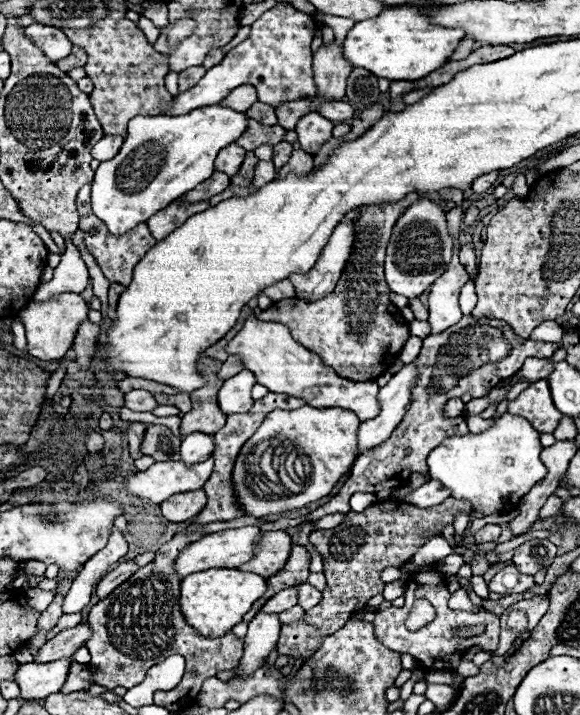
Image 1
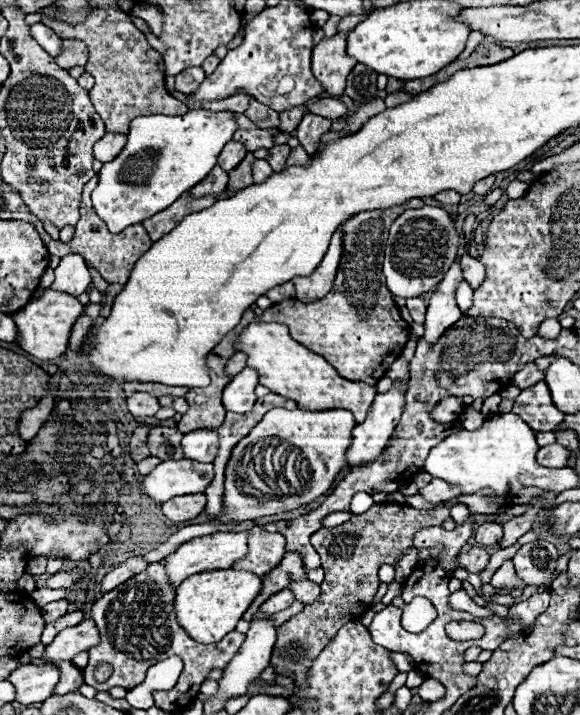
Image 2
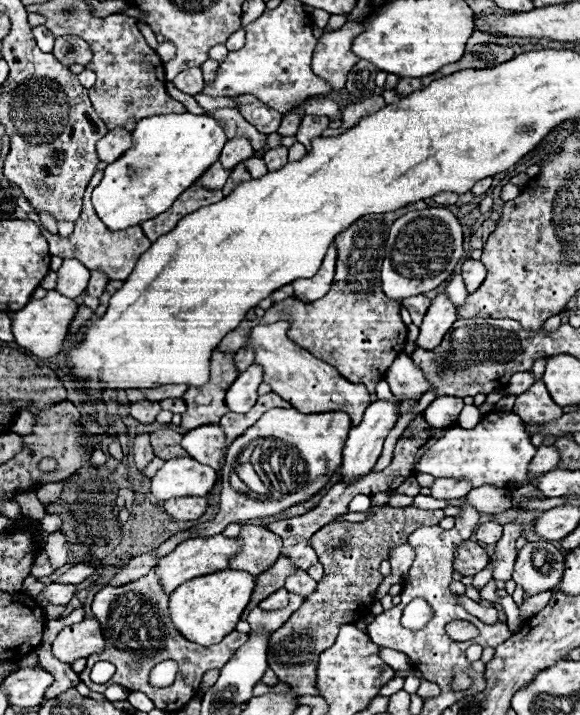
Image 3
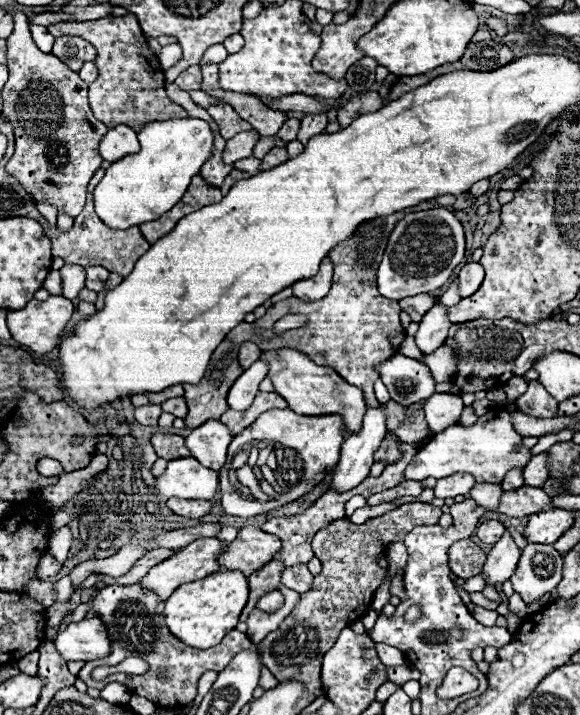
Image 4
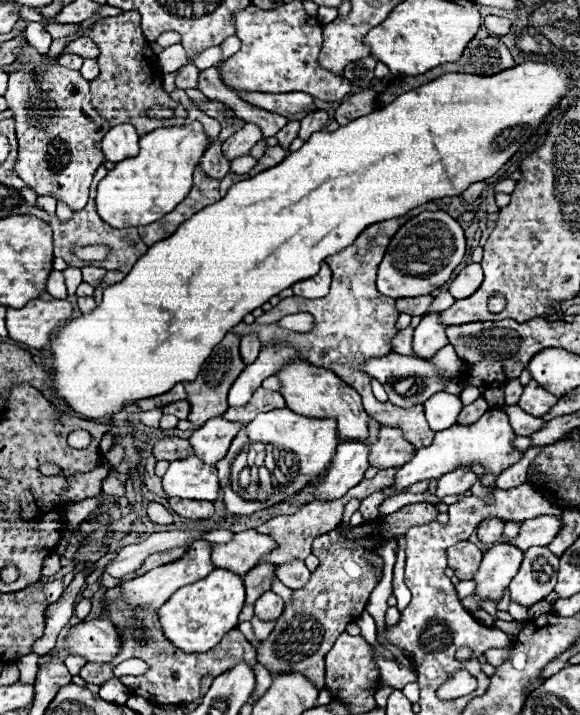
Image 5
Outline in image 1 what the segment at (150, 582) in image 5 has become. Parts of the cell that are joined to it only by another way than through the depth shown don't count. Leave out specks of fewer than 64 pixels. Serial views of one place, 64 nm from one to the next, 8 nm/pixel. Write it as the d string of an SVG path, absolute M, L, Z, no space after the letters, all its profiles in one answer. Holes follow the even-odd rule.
M242 526L242 528L230 528L230 530L208 534L180 552L176 562L176 572L180 576L188 576L192 572L208 570L208 568L238 568L254 556L254 548L260 538L262 538L262 530L258 526Z

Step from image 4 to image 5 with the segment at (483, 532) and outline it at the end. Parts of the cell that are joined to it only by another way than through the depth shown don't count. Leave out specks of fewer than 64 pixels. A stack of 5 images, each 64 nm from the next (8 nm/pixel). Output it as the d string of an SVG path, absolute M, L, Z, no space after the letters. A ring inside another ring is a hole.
M486 518L486 520L478 526L476 534L478 534L478 538L480 538L482 542L500 542L500 538L502 538L502 528L504 528L504 522L502 522L502 520L498 520L498 518Z

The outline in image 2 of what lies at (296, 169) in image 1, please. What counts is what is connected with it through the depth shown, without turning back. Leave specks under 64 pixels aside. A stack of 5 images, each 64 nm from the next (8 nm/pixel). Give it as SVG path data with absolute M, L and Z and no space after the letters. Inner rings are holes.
M296 146L292 152L290 152L290 156L288 156L288 160L286 160L286 166L298 166L298 164L308 164L310 162L310 154L306 154L306 150L302 148L302 146Z

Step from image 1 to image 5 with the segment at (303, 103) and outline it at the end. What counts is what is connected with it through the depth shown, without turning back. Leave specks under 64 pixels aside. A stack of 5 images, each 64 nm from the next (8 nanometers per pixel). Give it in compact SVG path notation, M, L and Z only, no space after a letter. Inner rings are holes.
M292 120L292 122L288 122L278 134L276 134L276 140L278 140L278 146L282 146L282 148L288 148L290 146L290 142L298 136L298 128L300 128L300 122L298 120Z

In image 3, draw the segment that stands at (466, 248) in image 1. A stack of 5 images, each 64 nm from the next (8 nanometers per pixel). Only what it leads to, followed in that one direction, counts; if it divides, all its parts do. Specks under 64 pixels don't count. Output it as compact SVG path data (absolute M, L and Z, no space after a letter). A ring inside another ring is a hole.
M468 258L468 260L464 260L464 264L462 264L462 278L464 278L464 282L466 282L468 292L474 292L474 290L478 290L478 286L484 282L484 278L486 278L486 268L482 266L482 262Z

